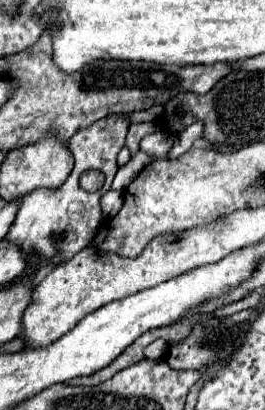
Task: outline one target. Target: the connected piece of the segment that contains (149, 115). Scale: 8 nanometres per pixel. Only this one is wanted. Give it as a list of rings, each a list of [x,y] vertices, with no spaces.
[[[153,106],[153,108],[143,110],[143,112],[133,112],[133,114],[129,114],[129,120],[131,120],[131,124],[137,124],[137,122],[153,122],[161,114],[161,108],[163,106]]]

